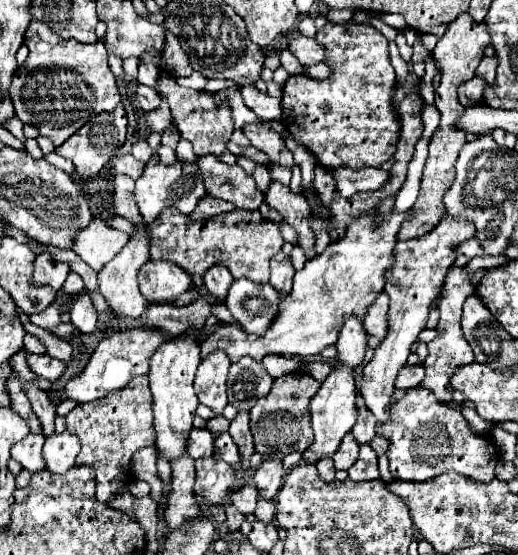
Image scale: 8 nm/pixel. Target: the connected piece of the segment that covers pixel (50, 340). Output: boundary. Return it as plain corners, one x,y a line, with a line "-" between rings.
27,317
23,319
23,325
25,325
25,331
27,331
27,333
31,333
31,335
35,335
35,337
39,337
39,339
43,341
43,345
45,345
45,349
47,349
47,353
49,353
51,357
57,357
57,359
61,359
61,361
65,361
65,363
71,361
73,349
71,349
71,345
69,345
67,341
59,339
57,335
49,333
49,331
45,331
45,329
35,327
33,323
27,321

